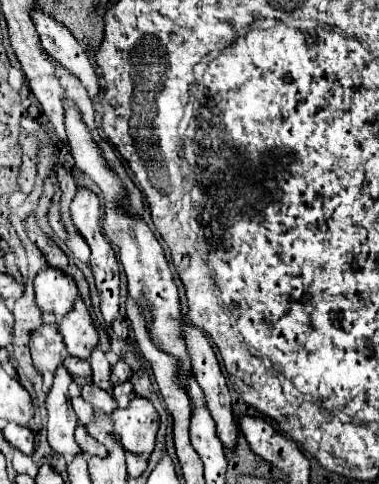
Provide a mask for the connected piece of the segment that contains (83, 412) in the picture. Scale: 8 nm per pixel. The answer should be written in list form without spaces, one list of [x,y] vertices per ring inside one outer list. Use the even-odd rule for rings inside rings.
[[[81,397],[71,399],[71,403],[73,403],[73,409],[75,409],[77,417],[79,417],[79,423],[81,425],[89,425],[93,421],[93,409],[91,409],[91,405],[87,405],[87,401],[83,401]]]

